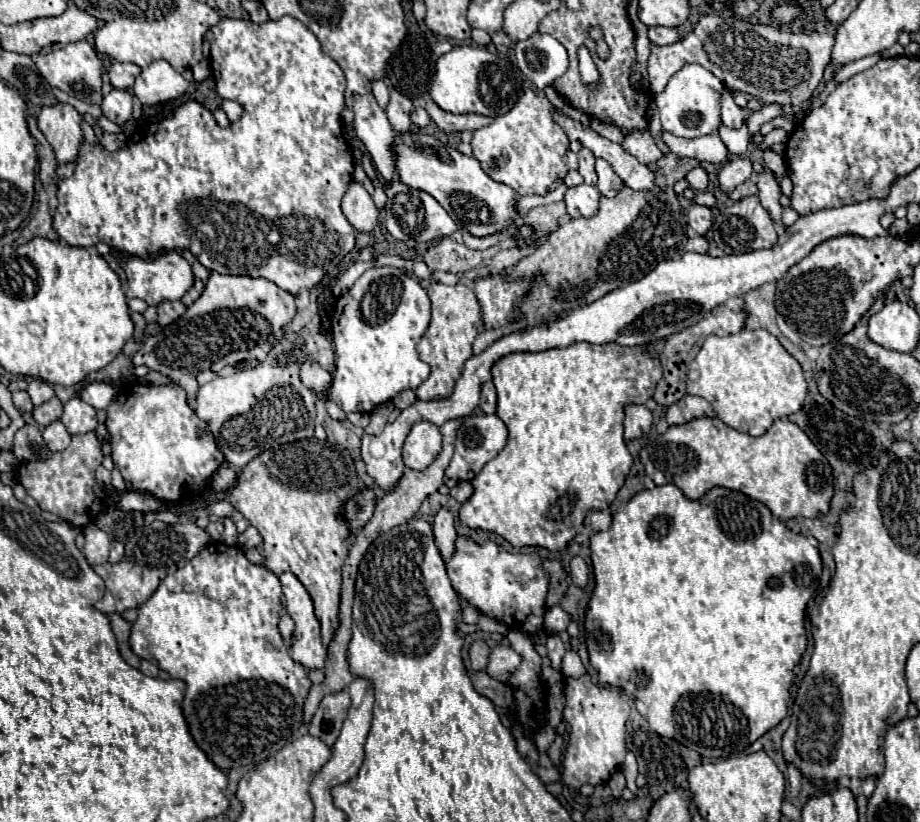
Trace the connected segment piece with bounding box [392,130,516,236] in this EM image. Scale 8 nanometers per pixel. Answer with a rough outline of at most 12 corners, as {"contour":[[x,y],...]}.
{"contour":[[432,134],[392,144],[396,174],[474,236],[508,228],[514,192]]}

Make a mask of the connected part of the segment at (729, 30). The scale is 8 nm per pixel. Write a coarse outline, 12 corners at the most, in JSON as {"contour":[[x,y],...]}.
{"contour":[[706,14],[650,44],[660,94],[684,64],[728,92],[800,108],[830,64],[832,34]]}

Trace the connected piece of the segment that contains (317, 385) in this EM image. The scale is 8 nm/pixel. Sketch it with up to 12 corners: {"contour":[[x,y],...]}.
{"contour":[[316,362],[302,364],[300,378],[306,388],[326,394],[332,382],[330,372]]}

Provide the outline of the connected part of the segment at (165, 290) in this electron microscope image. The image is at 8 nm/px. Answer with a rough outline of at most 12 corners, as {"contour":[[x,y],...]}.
{"contour":[[168,252],[128,258],[126,296],[158,306],[194,284],[190,264]]}

